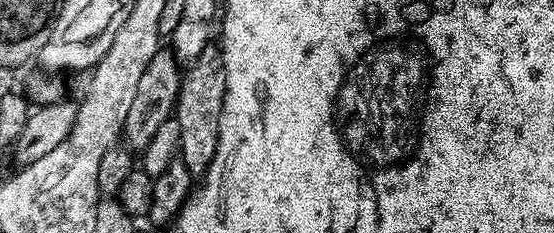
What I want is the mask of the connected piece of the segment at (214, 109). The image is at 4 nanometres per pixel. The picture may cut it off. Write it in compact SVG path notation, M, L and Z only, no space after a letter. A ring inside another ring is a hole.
M211 43L204 47L204 51L200 51L198 58L189 62L182 76L182 86L176 102L176 116L180 123L178 152L184 167L188 167L188 171L195 179L201 178L208 171L216 155L225 90L226 68L222 62L222 50L217 44Z

